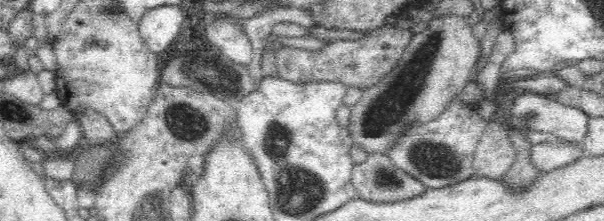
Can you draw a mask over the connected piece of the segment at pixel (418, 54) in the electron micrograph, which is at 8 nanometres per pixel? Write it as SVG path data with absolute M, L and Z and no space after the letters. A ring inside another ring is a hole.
M443 16L443 18L431 18L427 28L421 34L415 34L411 44L405 48L403 58L395 66L395 70L389 72L377 86L369 86L363 92L363 98L351 106L351 126L349 136L353 140L353 146L359 146L367 154L387 154L387 150L395 144L395 140L401 136L401 132L413 124L413 122L431 122L439 118L439 114L449 106L449 102L463 92L463 88L471 82L471 70L477 68L477 60L481 56L481 42L477 36L473 36L473 26L457 16Z

